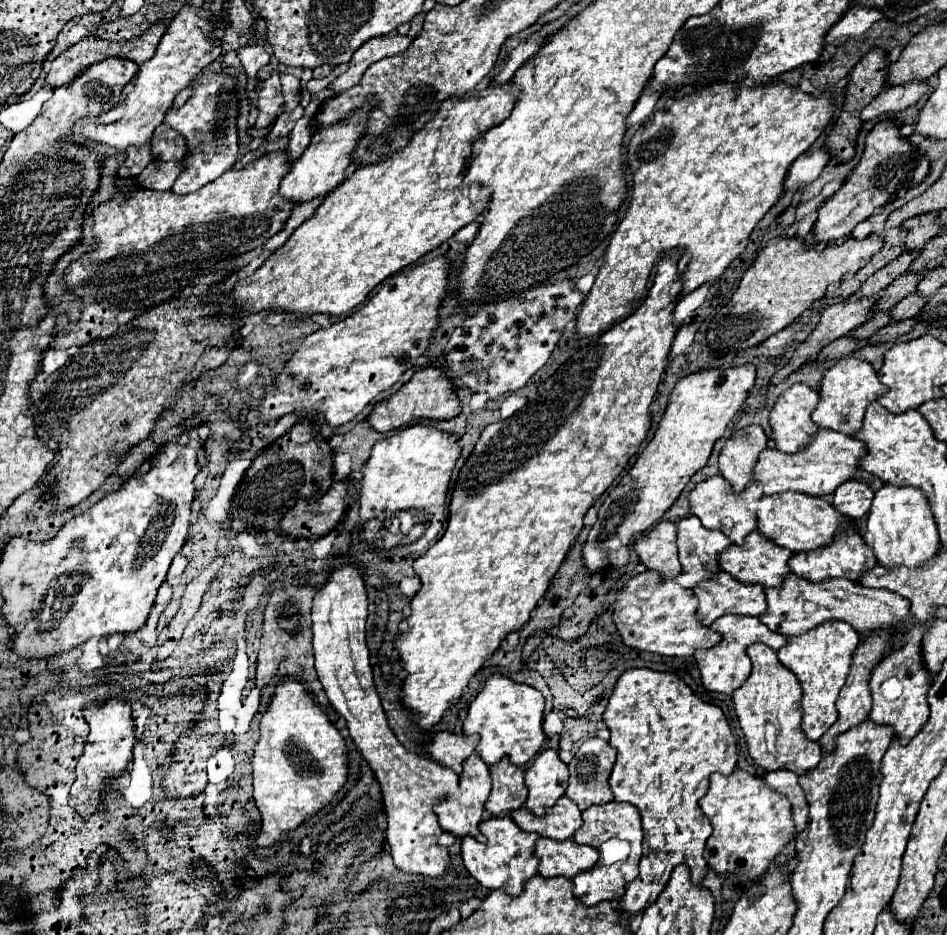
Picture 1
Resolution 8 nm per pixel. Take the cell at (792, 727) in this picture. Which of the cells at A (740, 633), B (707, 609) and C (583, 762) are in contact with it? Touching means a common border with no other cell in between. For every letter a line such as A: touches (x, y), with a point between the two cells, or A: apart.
A: touches (751, 661)
B: apart
C: apart

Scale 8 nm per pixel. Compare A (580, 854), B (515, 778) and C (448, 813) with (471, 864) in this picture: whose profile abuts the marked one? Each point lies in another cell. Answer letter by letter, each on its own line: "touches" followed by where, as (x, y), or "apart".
A: touches (535, 855)
B: touches (501, 815)
C: touches (476, 838)

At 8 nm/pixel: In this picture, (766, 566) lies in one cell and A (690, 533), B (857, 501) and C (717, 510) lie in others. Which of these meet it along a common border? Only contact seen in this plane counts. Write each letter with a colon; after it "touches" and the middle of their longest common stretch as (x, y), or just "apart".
A: touches (719, 555)
B: apart
C: touches (743, 539)

